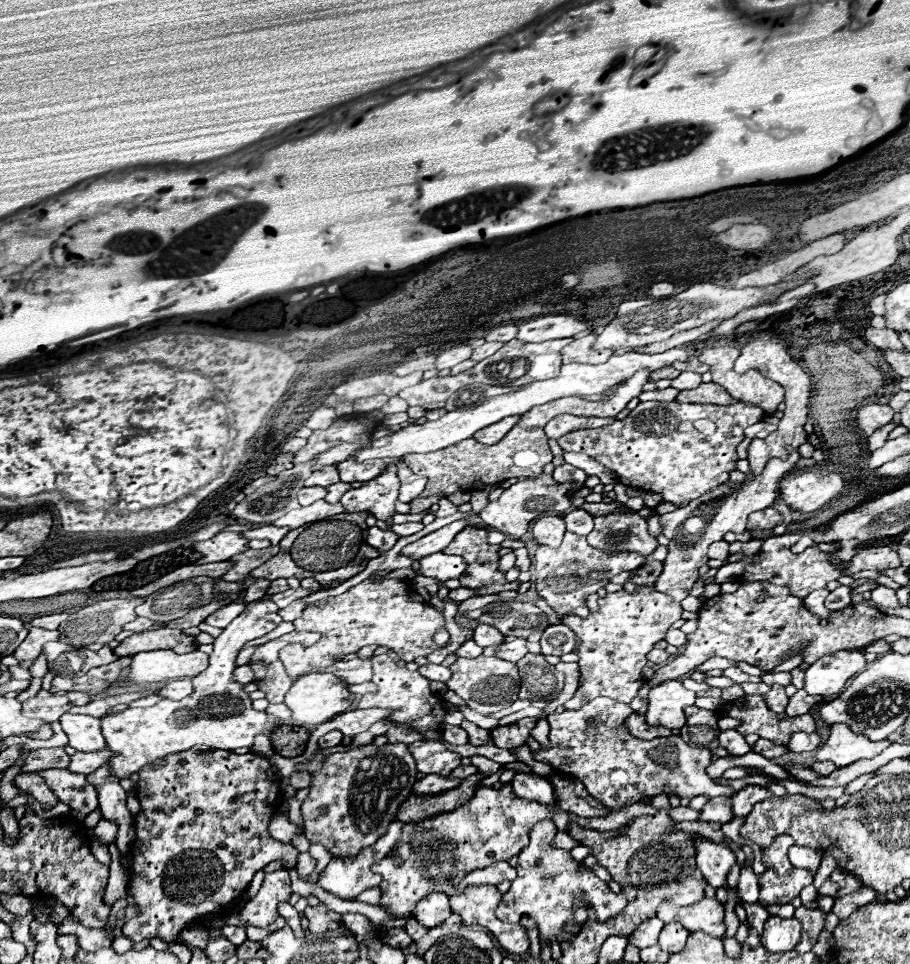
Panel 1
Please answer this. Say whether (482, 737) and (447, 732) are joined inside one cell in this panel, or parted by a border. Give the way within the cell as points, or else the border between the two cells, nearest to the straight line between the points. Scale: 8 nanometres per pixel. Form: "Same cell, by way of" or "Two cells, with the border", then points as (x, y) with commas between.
Two cells, with the border (460, 727), (462, 727), (462, 729), (464, 729), (464, 731), (466, 731), (466, 733), (468, 734), (468, 743)

